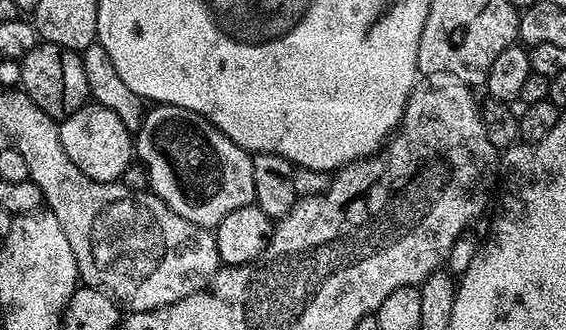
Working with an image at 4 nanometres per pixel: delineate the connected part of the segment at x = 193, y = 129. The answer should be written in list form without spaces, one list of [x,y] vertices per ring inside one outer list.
[[[156,104],[148,108],[138,133],[133,137],[133,153],[147,173],[150,192],[156,193],[167,206],[177,211],[181,219],[189,219],[189,223],[203,229],[214,230],[221,219],[229,215],[229,211],[237,211],[237,207],[245,207],[254,202],[252,154],[237,147],[237,143],[230,141],[216,125],[210,125],[193,111],[176,105]]]

